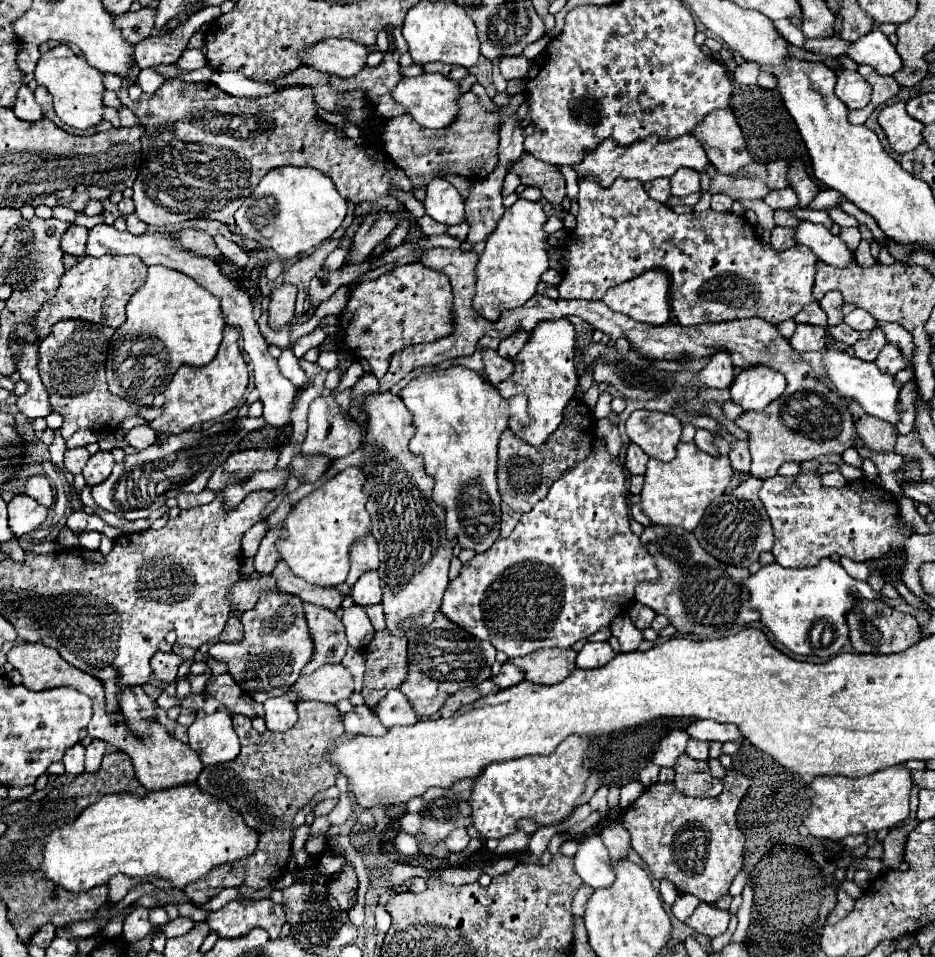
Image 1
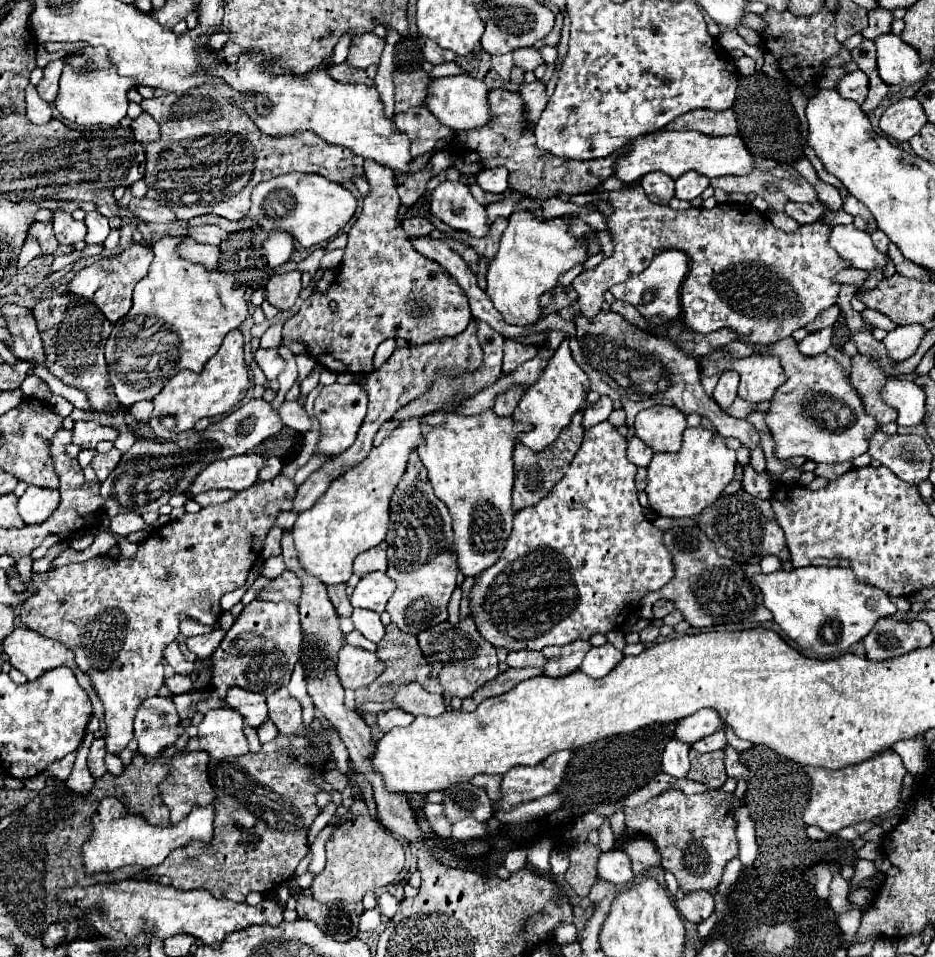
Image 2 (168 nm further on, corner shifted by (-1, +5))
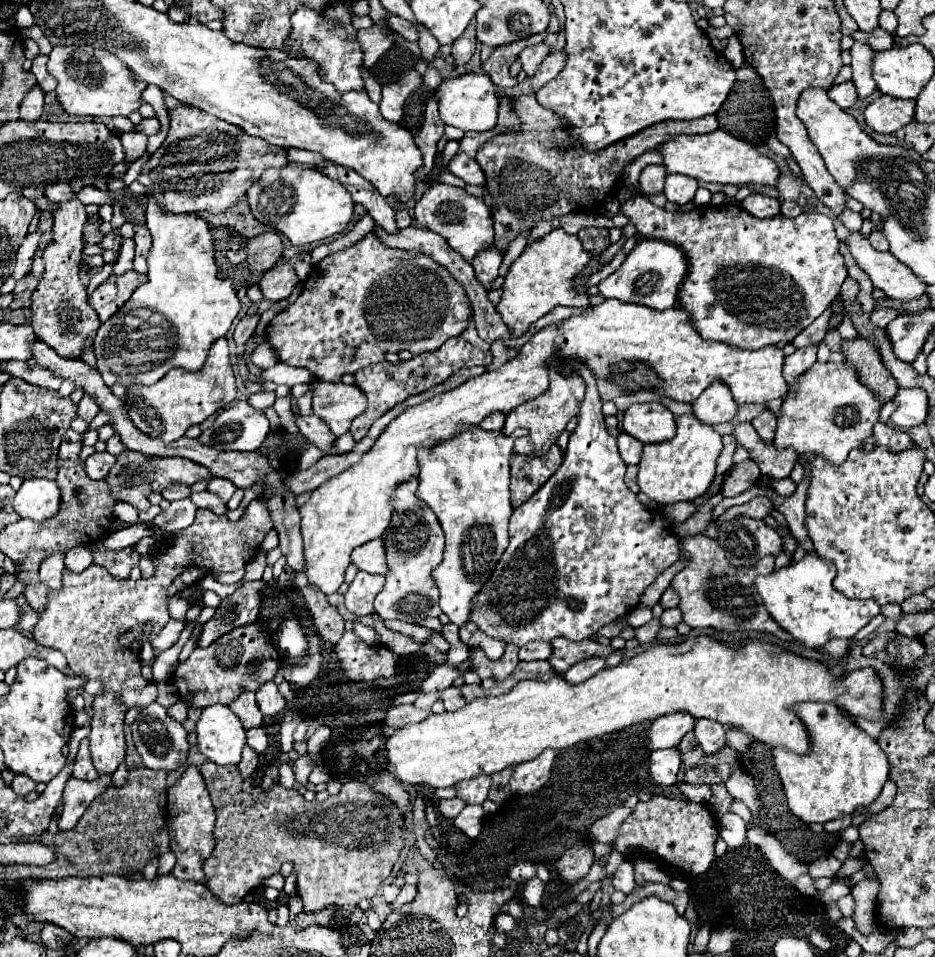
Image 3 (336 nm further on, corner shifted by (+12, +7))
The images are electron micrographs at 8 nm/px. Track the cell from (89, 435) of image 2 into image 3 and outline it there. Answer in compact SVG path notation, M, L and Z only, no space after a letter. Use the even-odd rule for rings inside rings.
M86 395L82 397L82 401L78 403L78 417L84 419L86 423L90 423L94 419L94 415L98 413L98 407L94 405L94 401L90 401Z

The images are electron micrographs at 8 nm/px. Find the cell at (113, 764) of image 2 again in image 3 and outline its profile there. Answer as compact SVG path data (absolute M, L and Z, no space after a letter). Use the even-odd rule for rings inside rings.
M102 774L96 781L82 781L76 777L70 777L64 787L64 809L60 815L60 829L70 829L76 825L76 821L84 815L88 805L112 783L112 775Z

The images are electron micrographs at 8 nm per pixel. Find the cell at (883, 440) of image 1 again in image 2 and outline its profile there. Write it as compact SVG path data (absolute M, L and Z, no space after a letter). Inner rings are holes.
M861 353L853 355L851 363L853 365L851 365L849 379L853 387L859 391L867 413L873 415L879 421L879 425L895 421L897 411L893 407L887 407L887 403L881 397L881 389L883 389L883 383L887 381L887 375L879 367L873 367L871 359Z

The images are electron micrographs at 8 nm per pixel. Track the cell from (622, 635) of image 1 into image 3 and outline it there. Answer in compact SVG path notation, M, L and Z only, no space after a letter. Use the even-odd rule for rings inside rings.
M652 619L650 623L646 623L646 625L642 625L642 627L636 629L636 639L640 643L652 643L654 637L656 637L656 633L658 633L658 629L660 629L660 621Z

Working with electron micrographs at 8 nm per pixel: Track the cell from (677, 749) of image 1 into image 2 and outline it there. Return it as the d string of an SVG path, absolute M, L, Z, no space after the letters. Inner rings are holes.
M671 739L663 751L663 771L671 777L685 777L687 771L691 769L689 763L689 745L681 743L677 739Z

